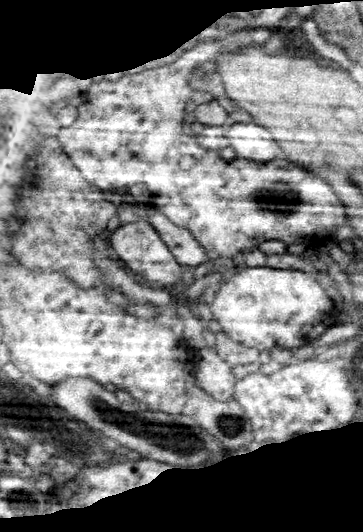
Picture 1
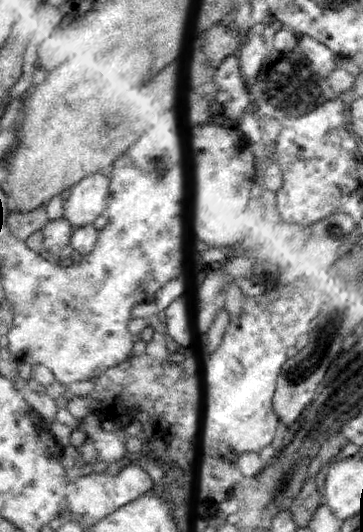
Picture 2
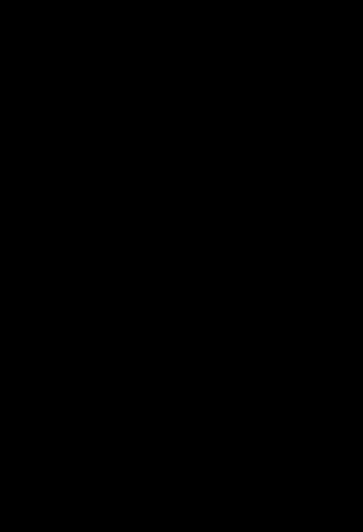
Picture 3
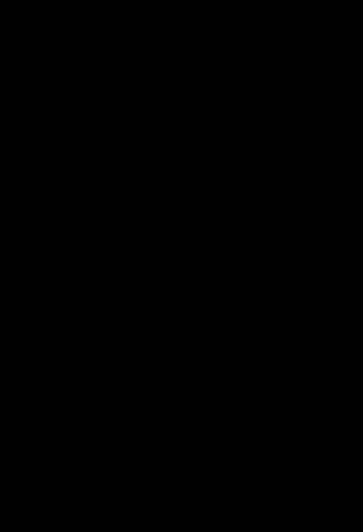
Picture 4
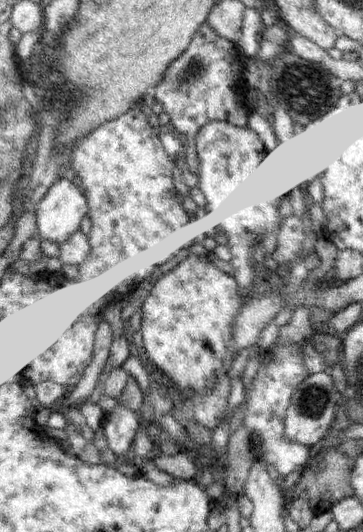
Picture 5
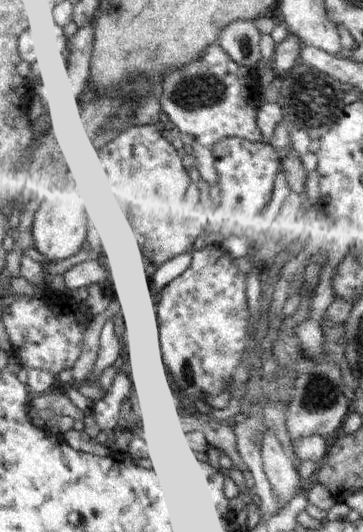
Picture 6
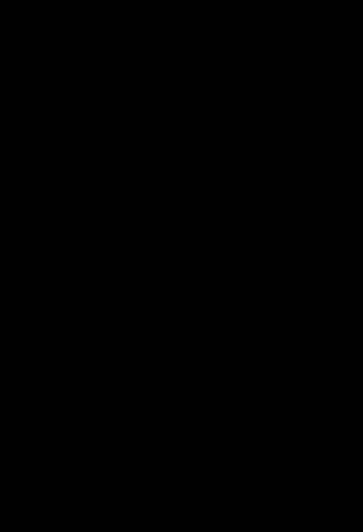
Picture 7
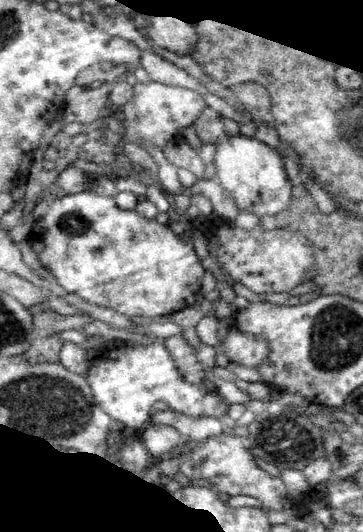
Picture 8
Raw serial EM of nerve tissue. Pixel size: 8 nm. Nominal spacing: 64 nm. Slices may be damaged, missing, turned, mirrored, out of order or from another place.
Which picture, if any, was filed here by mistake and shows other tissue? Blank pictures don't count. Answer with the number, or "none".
none

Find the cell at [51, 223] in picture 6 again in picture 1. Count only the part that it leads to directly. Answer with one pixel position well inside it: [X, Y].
[251, 141]

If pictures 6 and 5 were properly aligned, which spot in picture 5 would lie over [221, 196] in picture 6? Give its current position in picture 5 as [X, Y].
[211, 191]

